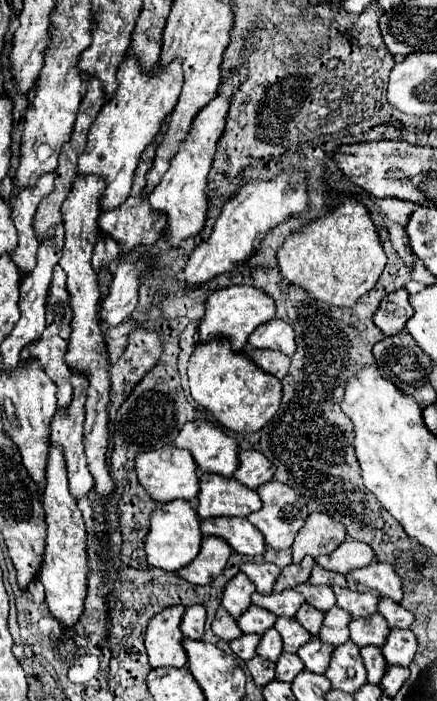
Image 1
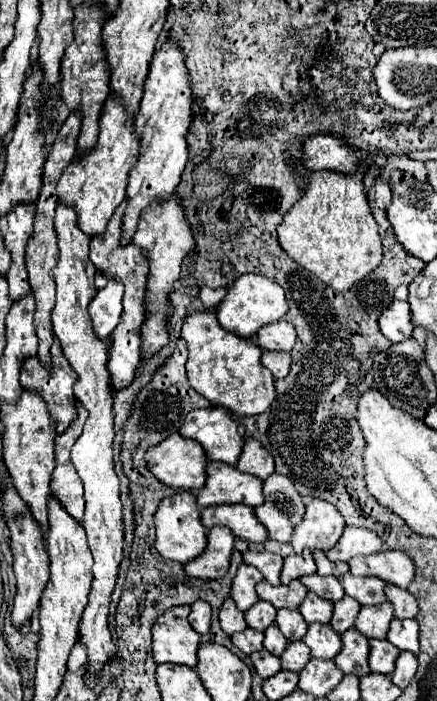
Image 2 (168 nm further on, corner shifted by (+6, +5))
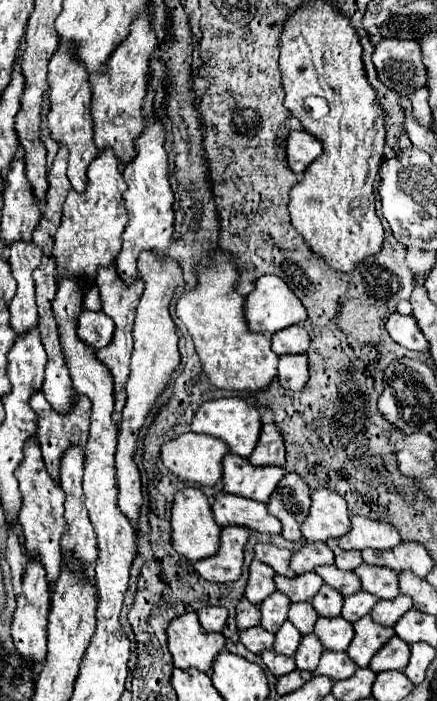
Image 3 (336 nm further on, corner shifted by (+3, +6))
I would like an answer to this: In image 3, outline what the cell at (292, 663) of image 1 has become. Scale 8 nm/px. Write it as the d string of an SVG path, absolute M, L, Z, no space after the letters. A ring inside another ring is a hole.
M306 634L298 646L298 652L294 656L296 668L300 670L316 670L316 664L324 652L324 646L320 644L320 638L316 634Z

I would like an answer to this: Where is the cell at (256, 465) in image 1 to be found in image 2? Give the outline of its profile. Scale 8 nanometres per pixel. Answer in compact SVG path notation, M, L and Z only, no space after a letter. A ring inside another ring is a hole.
M247 439L243 445L243 451L239 455L239 461L235 465L239 471L245 471L249 475L255 475L259 479L269 477L275 467L273 467L273 457L261 447L259 441Z

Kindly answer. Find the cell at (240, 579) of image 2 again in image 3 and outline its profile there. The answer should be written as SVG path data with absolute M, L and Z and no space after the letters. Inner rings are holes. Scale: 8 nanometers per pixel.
M252 560L250 578L246 586L246 598L252 600L252 604L260 604L266 596L270 596L276 590L276 584L272 584L274 574L276 572L268 564L260 560Z

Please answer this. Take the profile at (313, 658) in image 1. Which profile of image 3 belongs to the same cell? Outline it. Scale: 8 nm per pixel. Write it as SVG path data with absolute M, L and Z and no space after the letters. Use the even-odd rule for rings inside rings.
M320 616L314 628L326 650L346 650L354 638L354 628L342 616Z

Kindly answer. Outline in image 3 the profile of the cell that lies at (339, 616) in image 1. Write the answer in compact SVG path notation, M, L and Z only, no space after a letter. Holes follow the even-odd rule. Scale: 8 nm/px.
M364 590L352 594L352 596L346 596L344 598L344 608L342 608L342 616L348 620L348 622L356 622L358 618L362 618L364 614L368 614L374 604L378 602L380 598L378 596L372 596Z

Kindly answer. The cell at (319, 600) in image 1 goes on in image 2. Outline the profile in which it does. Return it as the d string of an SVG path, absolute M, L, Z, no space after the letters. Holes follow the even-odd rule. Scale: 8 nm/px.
M305 575L299 579L309 591L317 593L319 597L325 597L329 601L339 601L345 593L341 583L337 581L337 577L321 577L321 575Z

